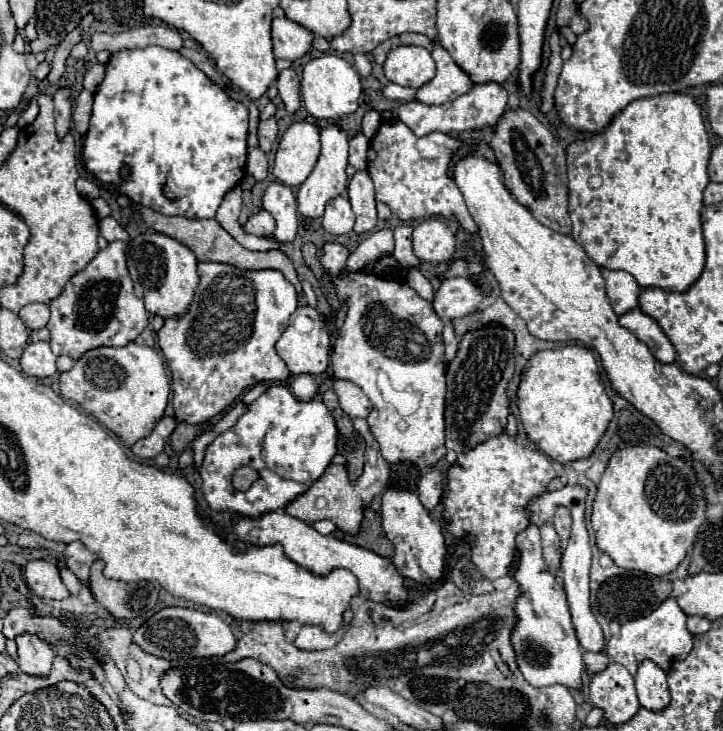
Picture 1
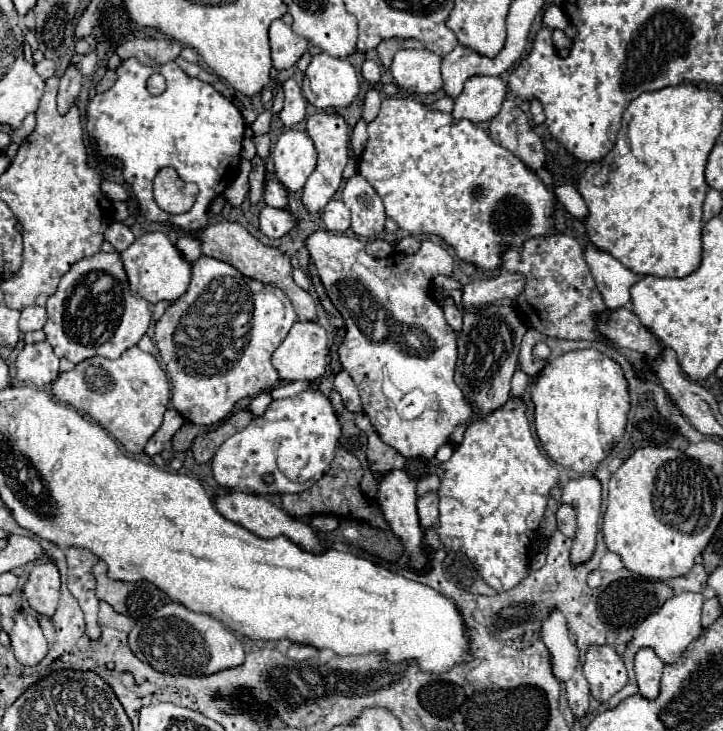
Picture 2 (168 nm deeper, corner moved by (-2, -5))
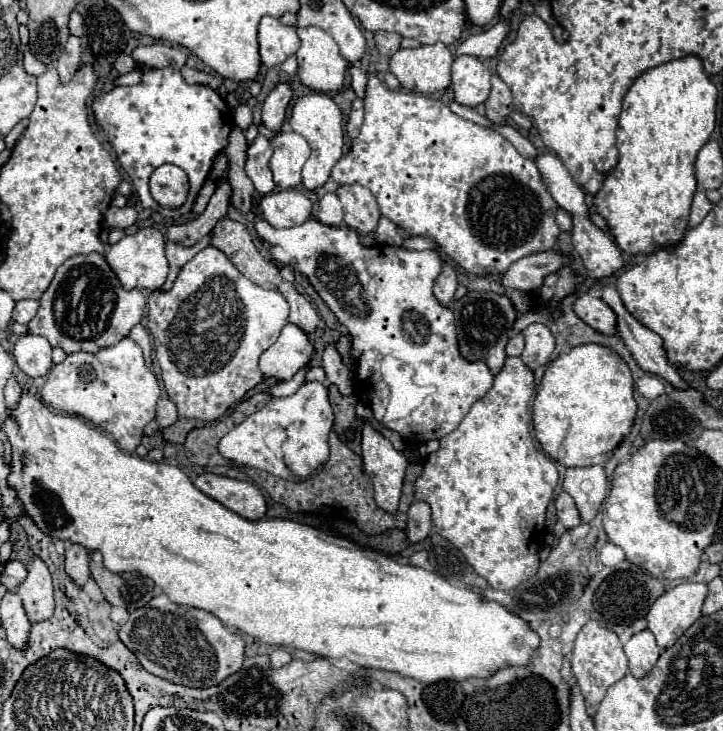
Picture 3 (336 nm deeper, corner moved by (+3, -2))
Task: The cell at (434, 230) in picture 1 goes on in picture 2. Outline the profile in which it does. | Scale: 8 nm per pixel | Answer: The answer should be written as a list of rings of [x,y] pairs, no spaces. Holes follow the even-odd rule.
[[[329,231],[313,233],[307,239],[307,247],[329,299],[345,319],[347,335],[339,345],[339,361],[343,371],[347,371],[357,383],[363,411],[371,419],[373,429],[383,443],[397,449],[405,459],[433,459],[437,449],[449,441],[451,431],[471,415],[461,389],[453,381],[457,361],[457,335],[451,327],[447,327],[443,309],[431,295],[433,277],[439,273],[453,273],[451,253],[439,241],[425,239],[421,241],[421,249],[411,257],[395,255],[389,259],[375,259],[367,255],[363,241]]]

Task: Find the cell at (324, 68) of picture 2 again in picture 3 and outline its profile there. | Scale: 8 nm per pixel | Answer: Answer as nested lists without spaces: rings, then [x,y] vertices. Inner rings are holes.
[[[306,26],[296,30],[302,42],[302,46],[296,52],[298,76],[302,84],[318,92],[340,90],[344,84],[344,74],[348,66],[354,66],[354,64],[346,62],[338,54],[336,42],[322,28]]]

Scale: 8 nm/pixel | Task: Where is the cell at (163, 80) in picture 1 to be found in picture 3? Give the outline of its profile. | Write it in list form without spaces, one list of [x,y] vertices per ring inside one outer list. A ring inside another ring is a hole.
[[[144,68],[140,84],[136,84],[136,86],[118,86],[112,92],[106,92],[104,96],[98,96],[94,100],[92,108],[94,108],[94,116],[96,116],[98,126],[104,130],[106,140],[112,144],[112,148],[118,156],[118,162],[122,164],[126,174],[132,178],[132,184],[138,192],[138,196],[140,196],[142,206],[152,208],[152,210],[156,210],[164,216],[170,216],[170,218],[176,218],[176,216],[186,214],[186,212],[192,210],[196,194],[202,188],[204,180],[208,178],[208,172],[212,170],[212,162],[214,162],[216,154],[220,150],[224,150],[224,146],[228,144],[228,134],[234,126],[232,112],[230,112],[228,104],[208,86],[186,84],[180,70],[176,70],[176,68],[162,68],[162,70]],[[160,164],[178,164],[190,178],[190,192],[188,192],[188,198],[186,198],[186,202],[182,204],[180,210],[162,208],[150,196],[148,178]]]

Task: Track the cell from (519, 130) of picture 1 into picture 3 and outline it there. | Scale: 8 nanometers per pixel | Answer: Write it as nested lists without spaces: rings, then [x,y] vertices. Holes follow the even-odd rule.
[[[492,76],[490,82],[492,82],[492,90],[490,90],[488,100],[484,102],[486,116],[492,122],[504,124],[506,118],[508,118],[508,114],[514,110],[514,106],[512,106],[512,94],[510,94],[510,88],[500,80],[500,76]]]

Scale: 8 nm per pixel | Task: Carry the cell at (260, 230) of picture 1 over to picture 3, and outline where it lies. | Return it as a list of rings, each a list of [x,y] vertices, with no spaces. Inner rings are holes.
[[[278,190],[260,200],[260,210],[274,228],[290,228],[310,218],[312,202],[298,190]]]

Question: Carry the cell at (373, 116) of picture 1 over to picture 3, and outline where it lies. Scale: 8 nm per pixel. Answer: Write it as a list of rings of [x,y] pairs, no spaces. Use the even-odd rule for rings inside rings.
[[[350,66],[350,76],[352,76],[352,88],[354,88],[354,92],[360,96],[360,98],[364,98],[364,90],[366,90],[366,82],[368,82],[368,78],[366,78],[366,74],[358,68],[358,66]]]

